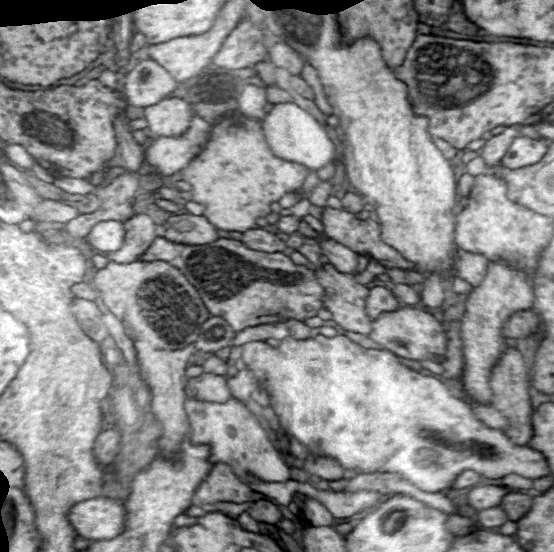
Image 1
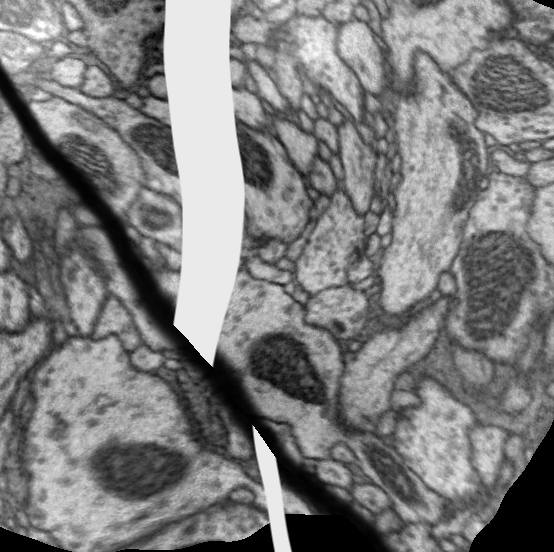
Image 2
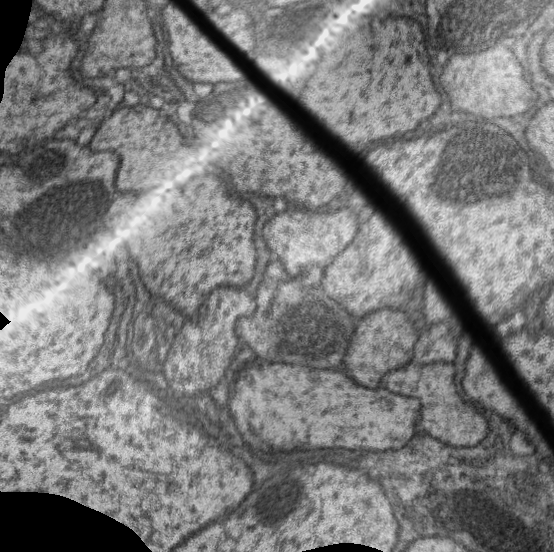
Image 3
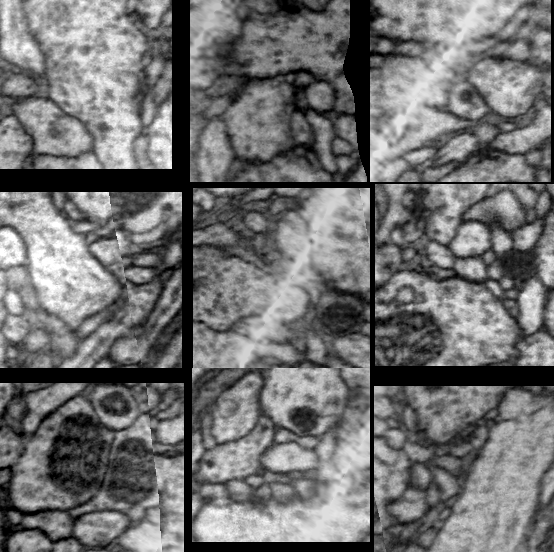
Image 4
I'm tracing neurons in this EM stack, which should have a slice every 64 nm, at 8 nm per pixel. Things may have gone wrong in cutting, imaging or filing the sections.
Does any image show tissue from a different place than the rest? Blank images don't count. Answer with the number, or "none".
3

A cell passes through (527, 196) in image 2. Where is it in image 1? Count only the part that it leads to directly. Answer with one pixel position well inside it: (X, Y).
(490, 223)

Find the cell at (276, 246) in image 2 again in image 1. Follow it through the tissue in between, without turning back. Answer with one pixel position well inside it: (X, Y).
(298, 329)

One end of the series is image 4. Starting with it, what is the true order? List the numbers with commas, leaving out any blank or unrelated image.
4, 1, 2

